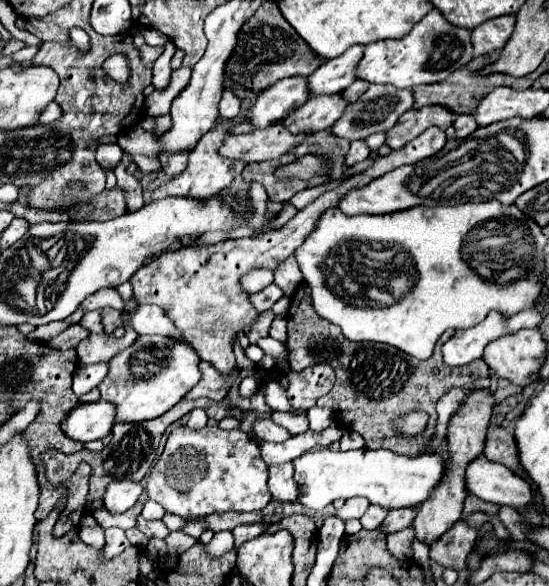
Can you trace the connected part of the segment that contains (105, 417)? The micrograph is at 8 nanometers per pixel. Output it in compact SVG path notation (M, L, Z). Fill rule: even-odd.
M104 399L94 403L80 403L64 419L64 433L68 437L88 443L94 439L104 439L112 433L116 425L116 405Z

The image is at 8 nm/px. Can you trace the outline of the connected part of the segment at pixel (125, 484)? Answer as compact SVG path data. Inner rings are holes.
M114 481L106 489L104 507L110 513L124 513L138 501L140 495L142 495L142 485L140 483L134 483L134 481Z

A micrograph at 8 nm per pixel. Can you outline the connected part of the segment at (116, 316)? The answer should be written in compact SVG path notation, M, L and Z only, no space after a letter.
M104 307L102 309L102 325L104 325L106 333L112 335L112 331L122 325L122 311L118 311L114 307Z

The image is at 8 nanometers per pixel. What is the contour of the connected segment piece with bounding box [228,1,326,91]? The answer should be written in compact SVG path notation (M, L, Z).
M264 1L240 31L240 45L236 47L236 53L232 53L232 59L228 61L228 79L246 85L252 91L264 91L284 77L292 75L308 77L324 61L326 59L316 55L310 49L310 45L306 45L306 41L284 19L278 5L274 1Z

